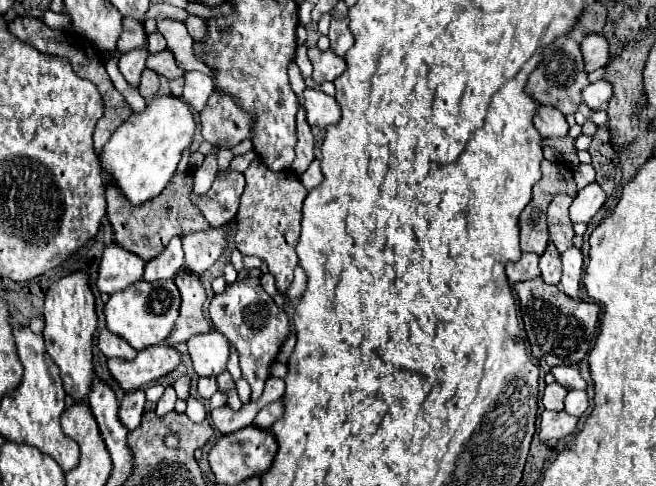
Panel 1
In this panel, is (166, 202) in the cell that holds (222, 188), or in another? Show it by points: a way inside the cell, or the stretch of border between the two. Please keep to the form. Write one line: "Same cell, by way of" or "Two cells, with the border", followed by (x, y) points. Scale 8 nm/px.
Two cells, with the border (193, 191), (190, 194), (190, 200), (195, 207), (199, 208), (203, 217), (207, 219), (211, 226)

